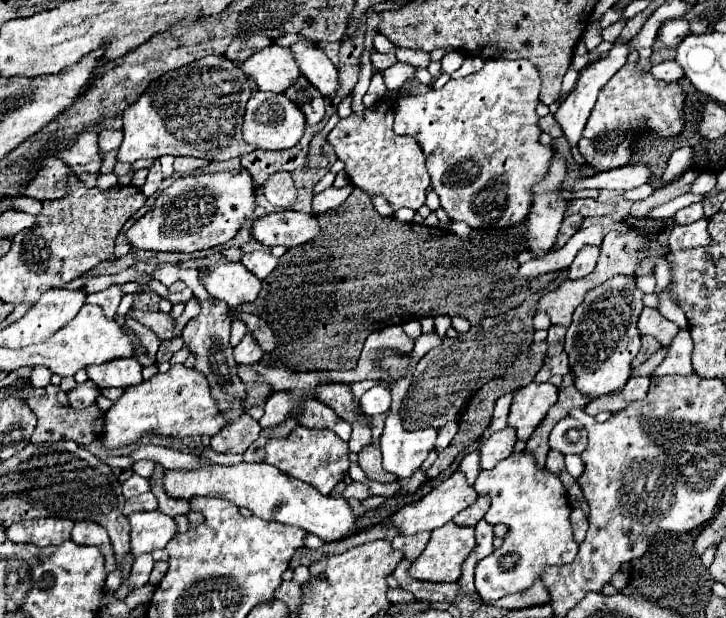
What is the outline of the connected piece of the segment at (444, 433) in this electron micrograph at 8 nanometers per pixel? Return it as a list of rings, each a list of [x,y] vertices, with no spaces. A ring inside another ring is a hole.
[[[446,422],[440,430],[438,430],[438,438],[436,438],[436,446],[432,448],[432,452],[428,454],[428,458],[422,464],[422,470],[428,470],[432,466],[432,462],[438,458],[438,454],[452,442],[454,434],[458,432],[458,424],[456,422]]]

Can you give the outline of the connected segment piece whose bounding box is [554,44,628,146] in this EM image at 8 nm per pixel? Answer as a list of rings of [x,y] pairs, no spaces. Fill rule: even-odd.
[[[614,44],[606,58],[600,58],[598,62],[592,62],[588,68],[582,70],[582,74],[580,74],[580,78],[578,78],[578,82],[576,82],[576,88],[560,102],[560,108],[558,108],[558,112],[556,112],[554,116],[556,116],[558,124],[562,126],[562,132],[564,132],[564,136],[566,136],[566,140],[568,140],[570,146],[578,144],[578,140],[580,140],[580,136],[582,136],[582,132],[584,132],[586,120],[588,120],[588,116],[590,116],[590,112],[592,112],[592,108],[594,108],[594,104],[596,104],[598,92],[600,92],[600,90],[604,88],[604,84],[626,64],[626,56],[628,56],[628,44],[622,44],[622,46]]]

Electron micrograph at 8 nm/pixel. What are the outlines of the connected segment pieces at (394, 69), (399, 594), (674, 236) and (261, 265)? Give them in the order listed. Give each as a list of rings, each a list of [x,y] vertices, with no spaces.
[[[396,62],[394,66],[386,68],[386,70],[382,72],[382,76],[384,76],[384,82],[386,82],[386,88],[388,88],[388,90],[400,90],[402,84],[404,84],[408,78],[412,78],[412,68],[410,68],[408,64]]]
[[[388,588],[388,600],[390,602],[414,602],[414,596],[410,592],[404,592],[402,588]]]
[[[706,218],[694,222],[694,224],[688,224],[688,226],[674,226],[674,230],[670,232],[670,238],[668,238],[670,252],[708,246],[710,244],[710,234],[708,234],[706,228],[708,228]]]
[[[250,252],[244,254],[240,260],[256,278],[264,280],[278,264],[278,258],[274,258],[270,252]]]

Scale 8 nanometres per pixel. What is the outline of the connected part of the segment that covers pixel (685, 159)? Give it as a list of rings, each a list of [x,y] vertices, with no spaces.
[[[685,146],[680,150],[674,150],[674,154],[668,158],[668,166],[666,166],[666,172],[662,174],[662,182],[668,184],[676,180],[680,174],[684,174],[690,168],[693,157],[694,150],[691,147]]]

